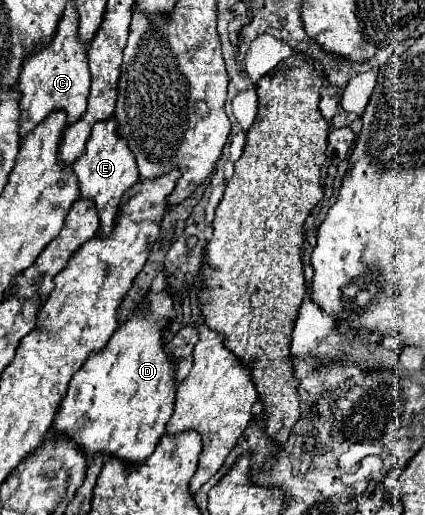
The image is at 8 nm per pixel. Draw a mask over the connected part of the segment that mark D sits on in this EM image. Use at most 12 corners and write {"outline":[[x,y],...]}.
{"outline":[[171,293],[71,377],[53,429],[145,461],[173,413]]}

